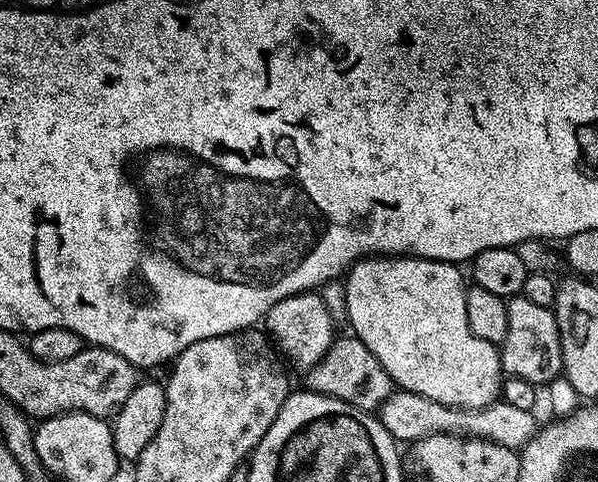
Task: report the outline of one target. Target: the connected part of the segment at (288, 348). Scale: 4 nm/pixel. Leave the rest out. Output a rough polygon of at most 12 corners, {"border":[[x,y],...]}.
{"border":[[301,292],[272,306],[265,331],[293,368],[329,350],[336,322],[323,297]]}

